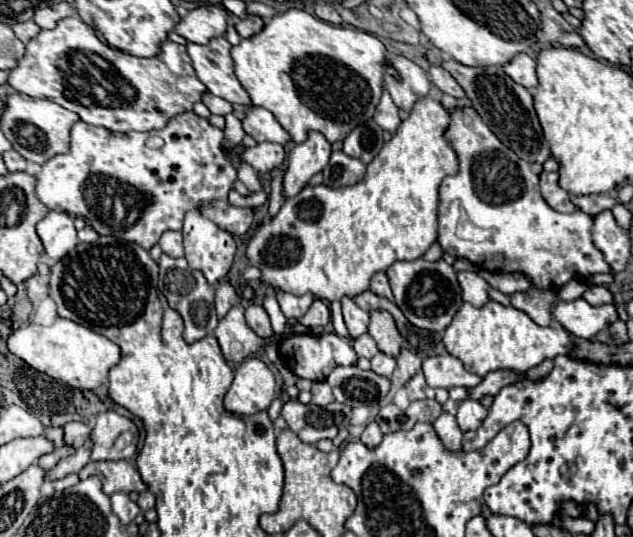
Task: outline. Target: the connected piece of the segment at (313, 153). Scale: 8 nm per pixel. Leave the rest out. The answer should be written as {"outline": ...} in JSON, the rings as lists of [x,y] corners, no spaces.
{"outline":[[[310,131],[308,139],[288,153],[288,169],[284,175],[284,195],[298,195],[310,179],[328,165],[330,143],[318,131]]]}

